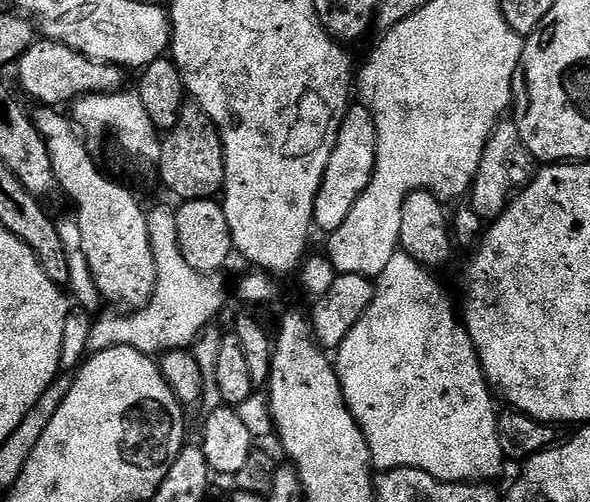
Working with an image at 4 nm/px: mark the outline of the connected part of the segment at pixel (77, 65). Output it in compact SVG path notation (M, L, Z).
M37 40L18 60L20 86L41 107L63 107L63 102L83 98L97 92L115 91L123 87L125 71L109 62L95 62L61 42Z

